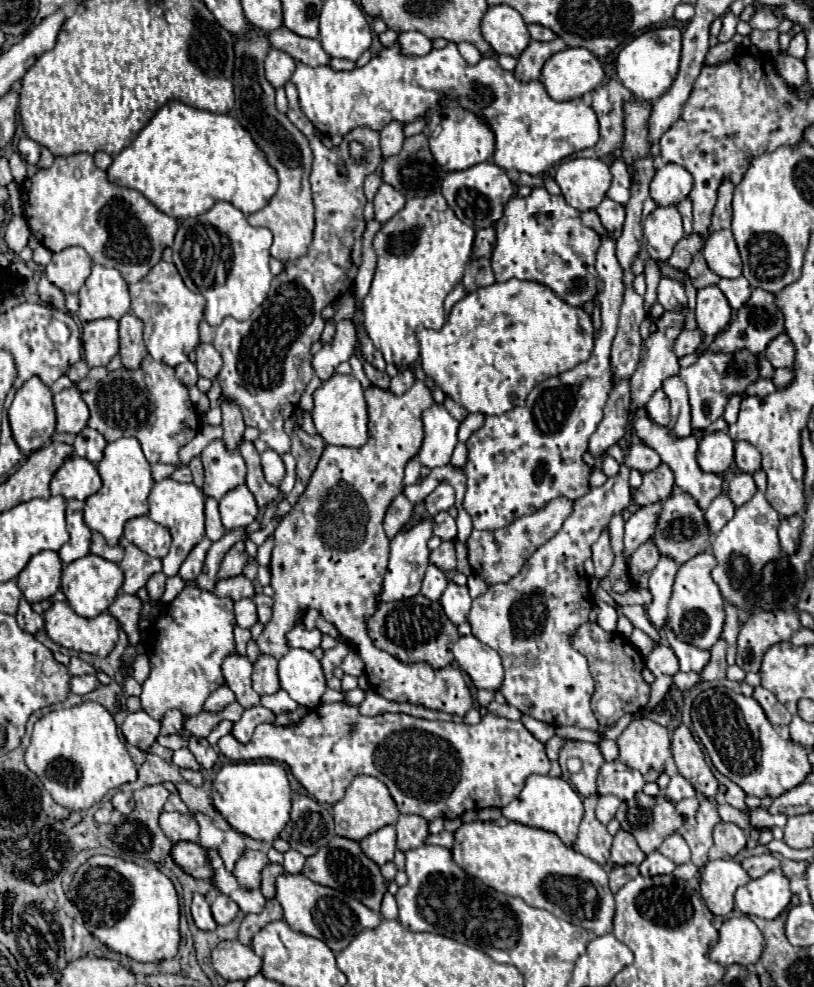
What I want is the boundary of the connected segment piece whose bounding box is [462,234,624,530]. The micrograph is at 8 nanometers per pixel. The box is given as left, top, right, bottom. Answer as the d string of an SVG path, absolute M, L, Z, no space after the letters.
M608 234L600 236L600 248L598 248L598 252L596 252L596 270L598 270L598 276L600 276L600 280L598 280L598 296L596 296L596 298L598 298L600 310L602 310L602 330L600 330L600 336L594 340L592 356L590 356L584 364L578 364L576 368L572 368L572 370L568 370L568 372L564 372L564 374L560 374L560 376L554 376L554 378L548 378L548 380L540 382L540 384L528 394L524 406L514 408L512 412L506 412L506 414L500 414L500 416L488 416L486 422L484 422L484 426L482 426L480 430L476 430L476 432L468 438L468 442L466 442L468 462L466 462L464 472L466 472L468 482L466 482L466 496L464 496L464 504L462 504L462 506L464 506L464 510L472 516L472 522L474 522L474 528L476 528L476 530L496 530L496 528L508 526L512 520L516 520L516 518L520 518L520 516L524 516L524 514L534 514L536 510L542 510L550 500L554 500L554 498L558 498L558 496L564 496L564 498L568 498L568 500L578 500L578 498L582 498L582 496L590 490L588 478L590 478L590 472L592 472L592 470L586 468L582 456L584 456L584 452L588 450L588 438L594 434L598 422L602 420L602 406L604 406L604 402L608 400L608 394L610 394L610 390L612 390L610 344L612 344L612 340L614 340L614 336L616 336L618 318L620 318L620 304L624 302L624 270L620 268L620 262L616 260L616 240L614 240L612 236L608 236Z

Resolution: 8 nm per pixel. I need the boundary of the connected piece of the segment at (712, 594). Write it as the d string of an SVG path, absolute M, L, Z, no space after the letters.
M704 552L684 562L676 574L672 598L668 602L668 626L672 628L676 638L702 650L710 650L718 642L724 626L724 600L716 582L710 576L714 566L716 558L710 552Z

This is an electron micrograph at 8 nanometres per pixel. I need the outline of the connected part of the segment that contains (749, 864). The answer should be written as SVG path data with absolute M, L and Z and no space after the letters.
M766 852L766 854L762 854L762 856L750 856L750 858L746 858L746 860L742 862L742 868L744 868L752 878L760 878L760 876L764 876L764 874L770 872L770 870L780 870L780 860L778 860L774 854Z

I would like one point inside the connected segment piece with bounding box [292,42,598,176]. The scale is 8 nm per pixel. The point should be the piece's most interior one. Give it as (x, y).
(532, 131)

